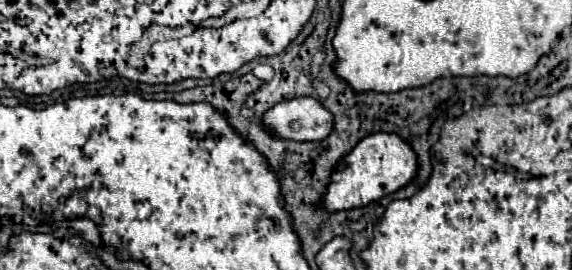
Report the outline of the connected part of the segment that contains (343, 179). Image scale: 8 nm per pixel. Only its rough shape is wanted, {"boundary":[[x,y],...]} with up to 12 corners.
{"boundary":[[396,134],[360,140],[322,198],[330,212],[410,184],[418,156]]}

